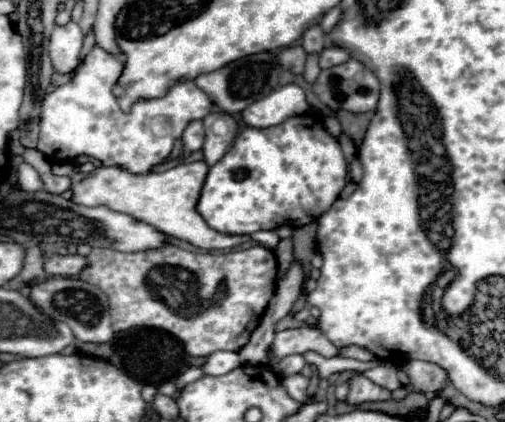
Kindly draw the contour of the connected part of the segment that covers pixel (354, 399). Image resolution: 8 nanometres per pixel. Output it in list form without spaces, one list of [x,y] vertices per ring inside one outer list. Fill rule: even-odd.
[[[355,373],[349,379],[349,395],[345,399],[349,405],[361,405],[361,403],[367,403],[367,401],[387,401],[387,399],[391,399],[391,391],[375,385],[365,375]]]

